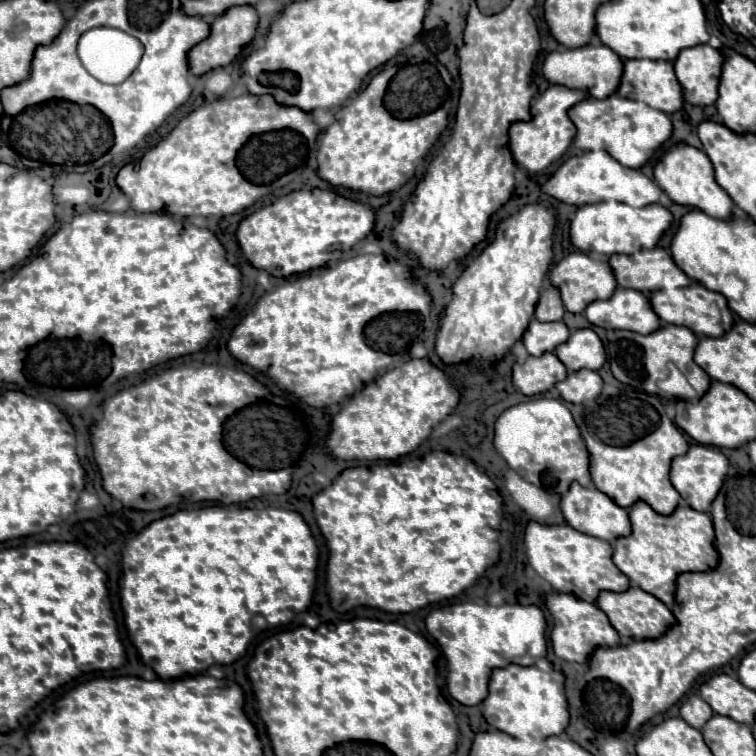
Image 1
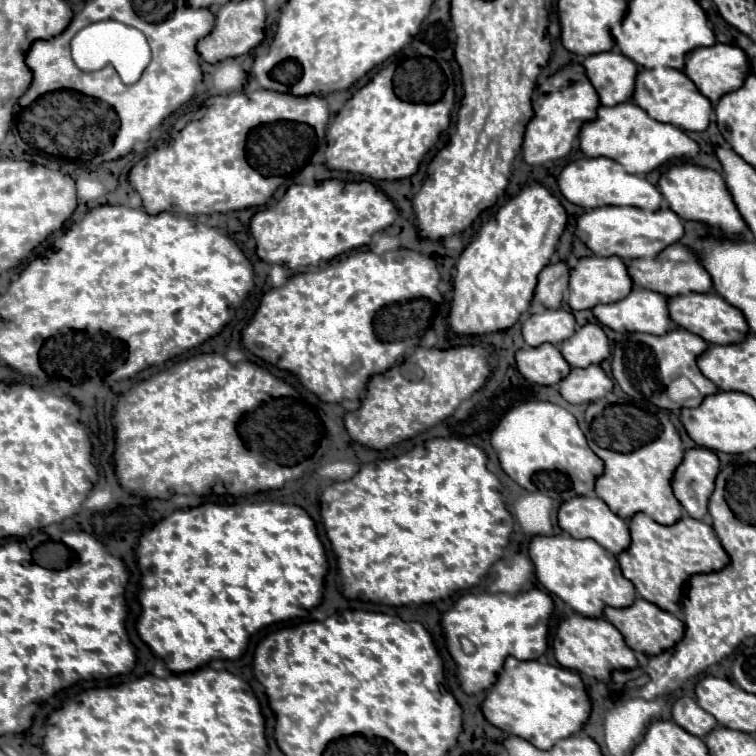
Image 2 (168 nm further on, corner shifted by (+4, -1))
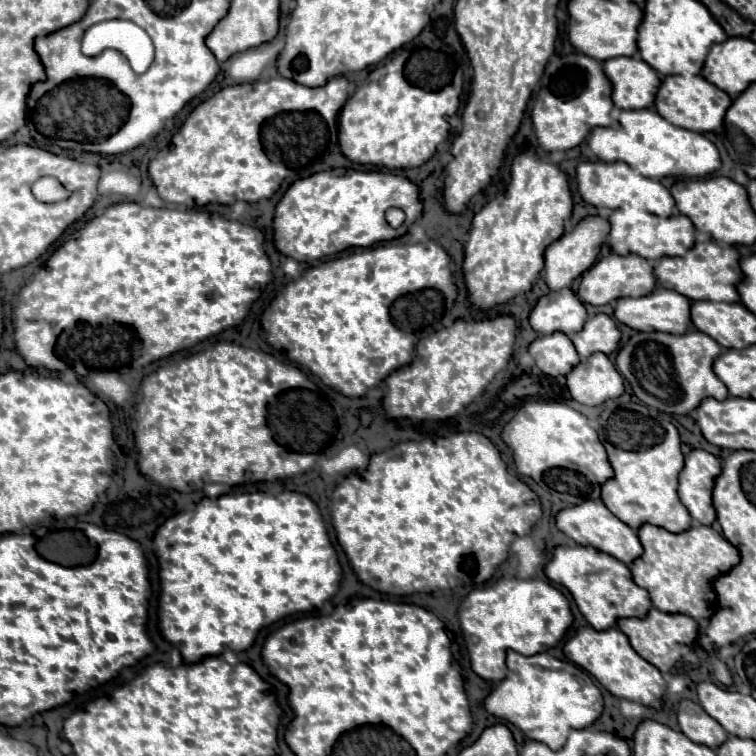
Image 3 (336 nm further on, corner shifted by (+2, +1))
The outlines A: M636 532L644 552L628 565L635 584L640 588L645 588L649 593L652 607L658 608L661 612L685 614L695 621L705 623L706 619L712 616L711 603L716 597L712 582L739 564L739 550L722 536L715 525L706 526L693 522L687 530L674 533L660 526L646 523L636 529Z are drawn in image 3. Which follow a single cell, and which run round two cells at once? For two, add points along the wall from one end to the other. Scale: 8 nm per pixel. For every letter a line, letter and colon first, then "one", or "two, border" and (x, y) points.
A: one

